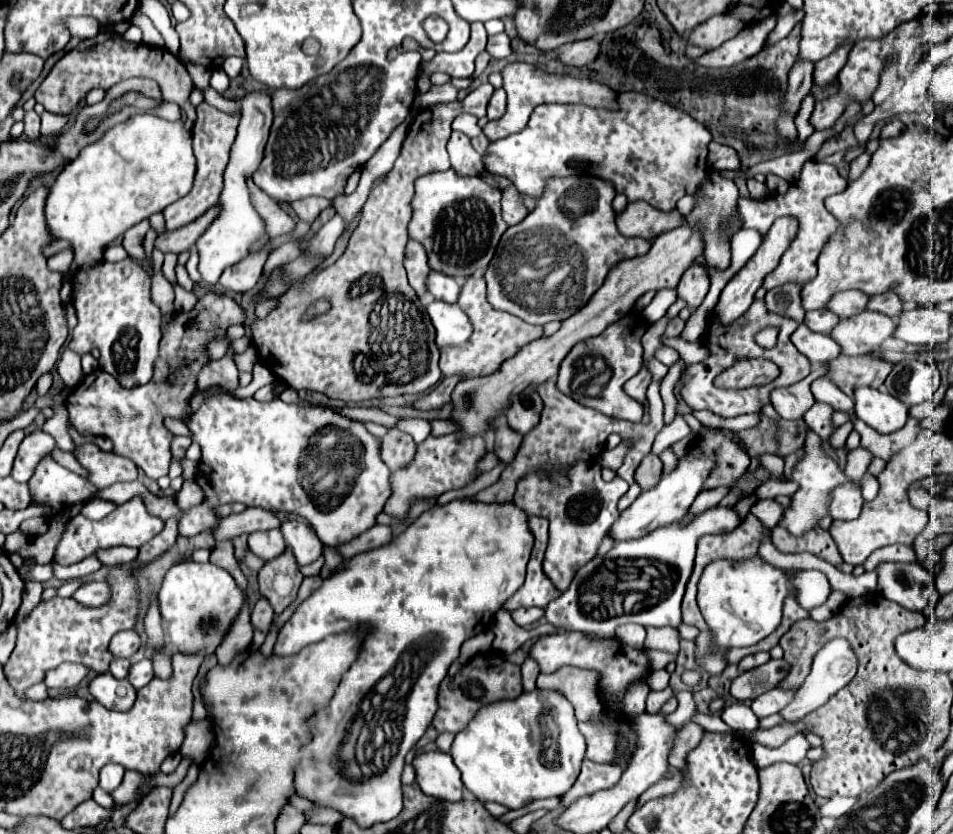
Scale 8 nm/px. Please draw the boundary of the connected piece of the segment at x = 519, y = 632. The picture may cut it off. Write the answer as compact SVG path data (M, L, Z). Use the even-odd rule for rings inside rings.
M501 608L495 616L495 640L493 640L493 648L503 652L503 654L511 654L515 652L523 642L527 642L532 638L538 638L543 635L553 634L557 628L549 623L539 625L532 630L525 630L521 626L517 626L509 614L507 608Z

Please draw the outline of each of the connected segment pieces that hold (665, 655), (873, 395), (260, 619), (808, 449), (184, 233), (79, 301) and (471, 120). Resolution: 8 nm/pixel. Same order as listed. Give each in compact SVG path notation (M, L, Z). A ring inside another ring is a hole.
M643 648L645 656L647 656L647 662L649 662L649 668L651 670L661 670L665 668L669 662L675 662L677 660L677 654L669 654L669 652L663 652L663 650L649 650L649 648Z
M867 386L855 392L855 414L881 434L901 430L909 418L909 410L903 402L893 398L889 392Z
M259 598L255 608L253 608L253 612L251 612L251 624L255 628L259 628L261 632L267 632L271 620L273 620L273 608L271 608L271 604L265 598Z
M813 430L807 432L804 444L805 456L794 467L790 477L790 480L797 482L801 488L791 496L791 508L785 510L785 518L781 520L781 526L785 526L791 534L797 534L797 536L817 526L817 520L827 514L827 494L837 484L843 484L847 480L843 470L825 454L822 444L823 441Z
M215 204L209 212L201 214L201 218L189 222L187 226L163 232L155 240L155 248L159 248L161 252L173 252L173 254L181 254L181 252L189 250L197 242L197 238L207 230L207 226L213 224L213 220L217 218L219 212L221 212L221 204Z
M127 258L121 262L99 262L87 272L77 272L73 276L73 308L77 312L79 324L75 326L71 334L69 348L80 356L86 353L86 344L91 344L91 348L97 348L101 352L99 356L99 366L113 374L123 388L135 388L141 384L147 384L149 378L153 376L153 362L157 360L157 350L159 350L159 340L161 340L161 312L159 308L151 302L151 274L139 266L135 260Z
M459 114L453 124L451 124L453 130L459 130L459 132L465 132L467 136L479 136L481 134L481 128L477 126L477 116L473 114Z

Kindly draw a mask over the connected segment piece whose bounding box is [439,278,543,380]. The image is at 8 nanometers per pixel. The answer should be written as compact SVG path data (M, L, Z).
M467 278L467 282L461 288L461 294L457 298L457 304L469 316L473 334L469 336L467 342L463 342L459 346L443 346L441 348L439 366L441 366L443 376L459 374L461 380L465 380L465 378L493 374L495 370L499 370L499 366L507 358L513 358L525 344L539 340L543 336L543 326L531 326L513 314L499 312L499 310L491 308L491 304L485 298L485 280L483 278L479 278L479 280Z

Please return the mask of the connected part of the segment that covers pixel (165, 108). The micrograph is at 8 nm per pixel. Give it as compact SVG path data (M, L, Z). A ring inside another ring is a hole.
M165 102L161 108L157 108L157 116L159 116L159 118L165 118L165 120L169 120L169 122L175 122L175 120L181 118L181 110L179 110L179 106L173 104L173 102Z

